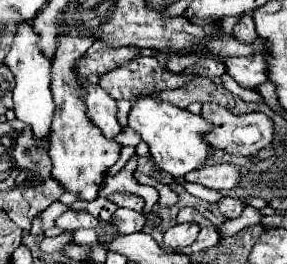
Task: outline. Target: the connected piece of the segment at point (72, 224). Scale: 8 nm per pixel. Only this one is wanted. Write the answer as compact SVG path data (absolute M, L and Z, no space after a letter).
M69 208L67 212L63 212L57 218L55 224L59 228L65 228L65 230L77 230L77 228L95 228L99 224L99 220L95 216L91 216L89 212L85 212L85 210Z

